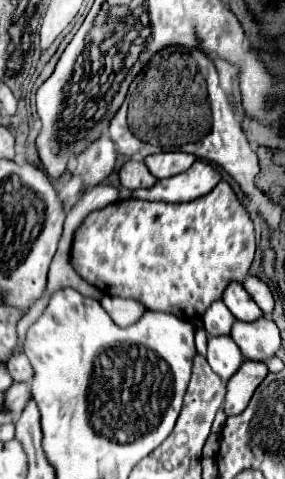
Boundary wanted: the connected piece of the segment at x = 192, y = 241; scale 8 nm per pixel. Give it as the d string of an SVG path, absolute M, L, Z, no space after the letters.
M224 180L218 182L206 196L184 204L146 202L134 198L108 204L106 208L92 212L80 224L72 242L74 270L100 292L140 300L146 310L168 312L188 322L200 318L214 300L220 300L228 282L244 280L254 260L254 250L256 242L252 220L230 184Z

